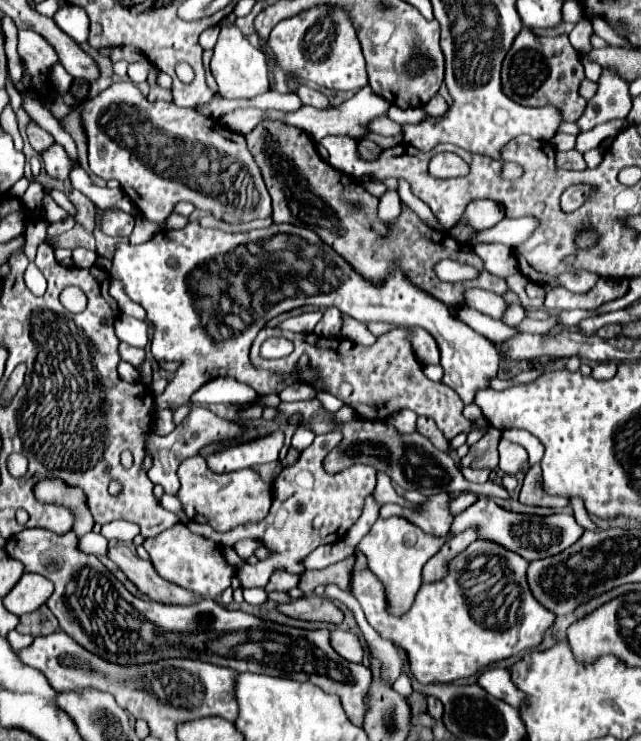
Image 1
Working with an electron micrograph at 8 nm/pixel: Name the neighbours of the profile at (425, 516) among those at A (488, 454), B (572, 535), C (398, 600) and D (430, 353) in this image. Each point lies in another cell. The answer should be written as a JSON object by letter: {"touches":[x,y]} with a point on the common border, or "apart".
{"A":"apart","B":{"touches":[451,524]},"C":{"touches":[422,529]},"D":"apart"}

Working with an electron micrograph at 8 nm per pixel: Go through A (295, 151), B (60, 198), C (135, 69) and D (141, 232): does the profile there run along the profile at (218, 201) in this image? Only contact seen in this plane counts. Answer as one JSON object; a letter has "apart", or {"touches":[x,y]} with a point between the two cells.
{"A":{"touches":[260,172]},"B":"apart","C":{"touches":[132,82]},"D":{"touches":[148,218]}}

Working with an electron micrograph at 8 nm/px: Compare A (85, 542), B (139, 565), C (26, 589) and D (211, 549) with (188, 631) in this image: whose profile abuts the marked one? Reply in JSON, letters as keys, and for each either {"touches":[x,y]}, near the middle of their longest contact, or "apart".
{"A":{"touches":[83,550]},"B":{"touches":[170,604]},"C":{"touches":[52,584]},"D":{"touches":[208,598]}}

